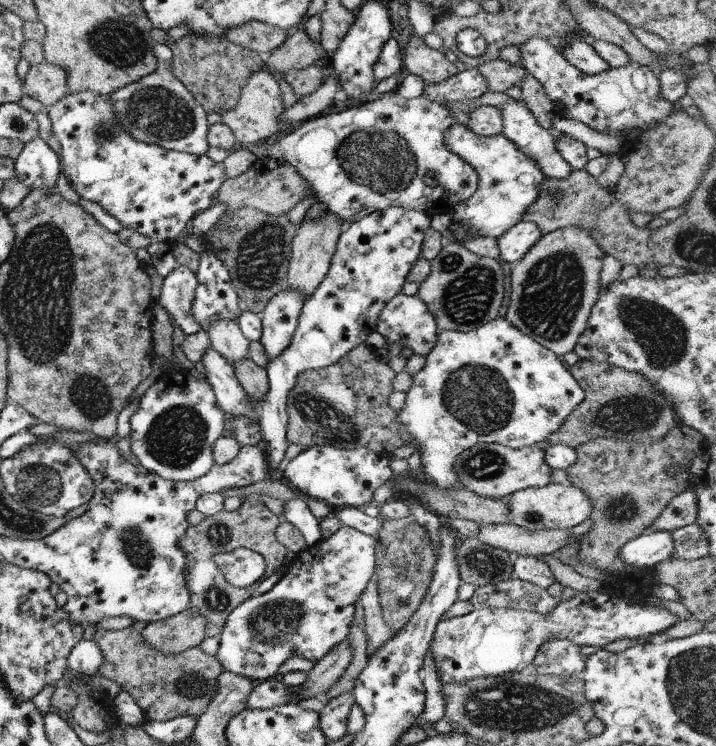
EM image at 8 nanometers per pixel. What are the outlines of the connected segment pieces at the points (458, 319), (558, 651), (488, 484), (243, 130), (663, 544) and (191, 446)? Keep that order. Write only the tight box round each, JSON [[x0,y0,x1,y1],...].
[[415,243,503,333],[532,638,585,676],[451,442,552,499],[221,69,285,146],[618,530,673,568],[129,370,227,481]]

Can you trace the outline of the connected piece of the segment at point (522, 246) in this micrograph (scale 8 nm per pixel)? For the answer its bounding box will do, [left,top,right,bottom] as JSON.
[495,221,539,265]

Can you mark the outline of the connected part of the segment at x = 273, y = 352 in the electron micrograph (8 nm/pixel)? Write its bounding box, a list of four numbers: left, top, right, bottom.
[258,286,306,362]

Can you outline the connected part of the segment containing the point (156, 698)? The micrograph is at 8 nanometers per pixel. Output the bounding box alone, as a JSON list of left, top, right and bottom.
[92,627,222,722]

